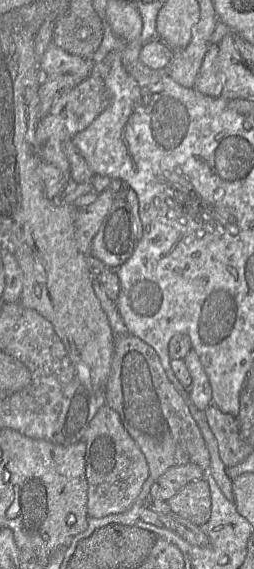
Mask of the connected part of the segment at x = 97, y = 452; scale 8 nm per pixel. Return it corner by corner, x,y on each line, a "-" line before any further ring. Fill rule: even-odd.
103,405
91,420
81,441
86,444
89,517
102,518
129,510
149,477
149,467
141,449
124,428
119,414

